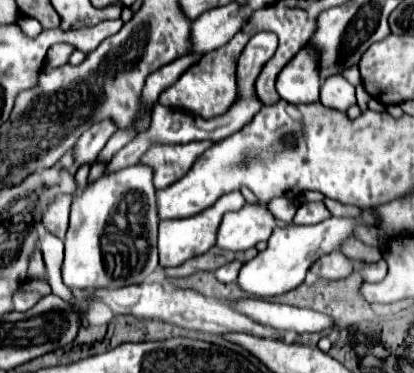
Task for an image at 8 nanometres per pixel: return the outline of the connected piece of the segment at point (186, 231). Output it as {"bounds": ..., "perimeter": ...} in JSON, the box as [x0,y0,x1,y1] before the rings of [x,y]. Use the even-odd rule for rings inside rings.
{"bounds":[158,192,244,266],"perimeter":[[[230,192],[224,194],[212,208],[206,208],[204,212],[190,216],[190,218],[182,218],[182,220],[162,220],[160,222],[160,230],[158,230],[158,254],[160,254],[160,266],[178,266],[182,262],[186,262],[192,256],[204,254],[206,250],[210,250],[214,246],[214,238],[220,226],[220,220],[226,212],[232,210],[240,210],[244,206],[244,198],[240,192]]]}

